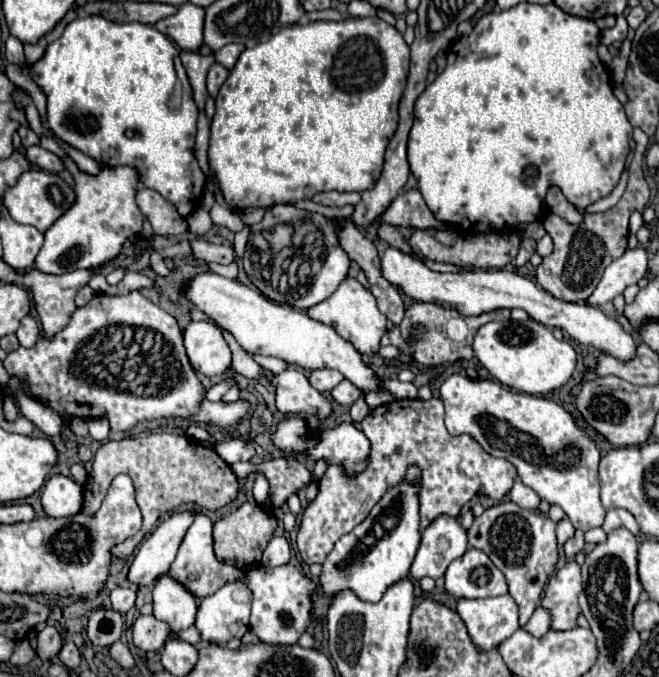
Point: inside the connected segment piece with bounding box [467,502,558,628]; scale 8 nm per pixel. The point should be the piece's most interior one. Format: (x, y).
(528, 557)

